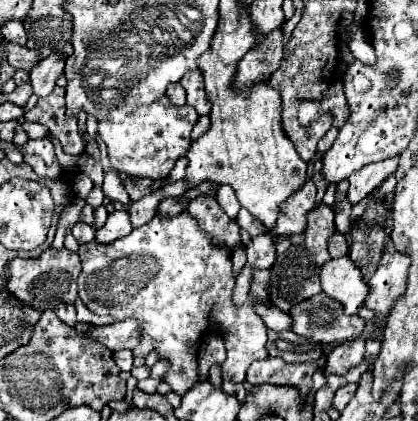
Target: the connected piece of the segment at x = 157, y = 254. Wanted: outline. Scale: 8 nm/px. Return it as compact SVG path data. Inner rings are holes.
M187 211L175 217L155 215L149 223L133 229L133 233L113 243L97 243L97 241L81 243L79 257L83 263L83 271L79 275L77 287L85 307L97 315L111 315L117 321L135 317L141 327L141 339L139 339L139 345L133 349L133 357L147 357L151 351L157 351L159 359L169 361L171 367L163 375L163 381L171 387L173 393L183 397L197 383L199 339L207 333L219 333L224 339L227 356L221 365L222 388L229 395L235 395L235 386L245 381L245 373L249 365L255 359L267 357L267 347L265 347L267 327L263 319L257 315L255 303L263 303L267 307L271 305L269 301L271 269L255 269L251 289L249 289L249 299L241 307L233 305L231 297L233 297L237 273L233 273L231 253L227 247L213 245L211 237L203 229L199 229L197 219L191 217Z

